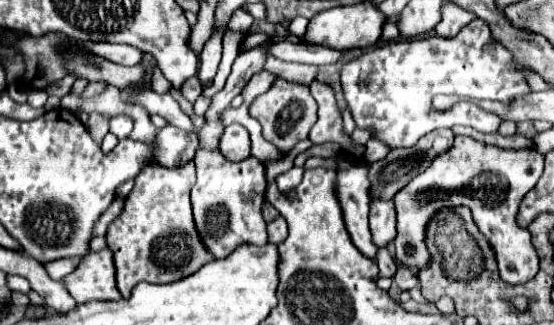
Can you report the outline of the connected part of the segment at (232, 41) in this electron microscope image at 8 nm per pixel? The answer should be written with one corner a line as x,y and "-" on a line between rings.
233,31
225,33
225,39
223,39
223,59
221,59
219,71
217,71
217,75
213,79
213,85
205,87
202,93
207,99
211,99
225,85
225,79
231,73
231,65
233,65
235,57
239,55
239,41
241,41
241,37
243,37
241,33
233,33

